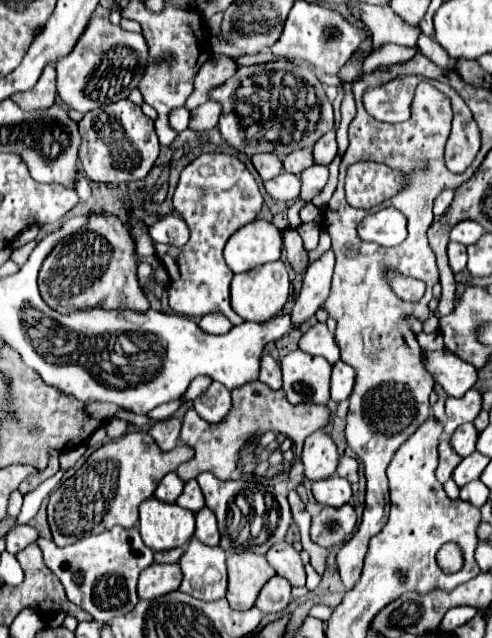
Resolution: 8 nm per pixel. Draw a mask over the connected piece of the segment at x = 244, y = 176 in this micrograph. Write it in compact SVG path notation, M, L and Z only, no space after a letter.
M204 153L184 167L174 191L174 211L182 215L184 221L188 221L190 239L184 247L178 249L178 255L174 257L176 265L172 265L172 257L164 257L170 247L154 243L156 255L170 275L168 305L174 313L186 317L202 317L206 313L218 311L224 313L234 325L242 323L242 319L230 307L232 269L226 265L222 249L236 229L256 219L260 209L262 195L258 183L236 155Z

